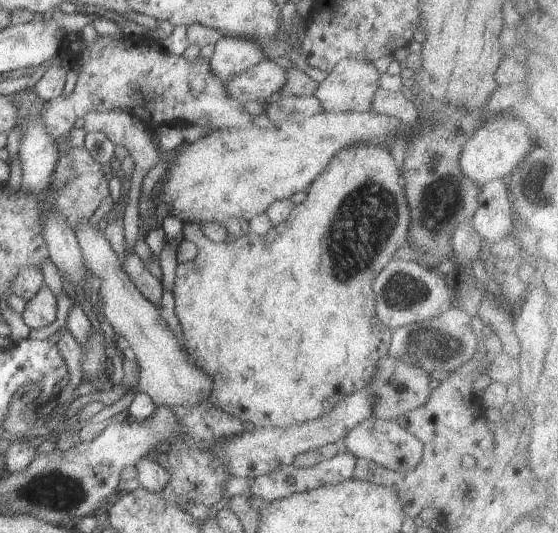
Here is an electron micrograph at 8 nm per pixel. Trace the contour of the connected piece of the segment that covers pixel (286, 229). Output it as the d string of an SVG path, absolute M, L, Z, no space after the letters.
M362 144L343 149L337 157L333 157L328 169L313 181L309 193L307 193L307 199L300 205L294 205L289 217L278 225L273 225L265 235L251 232L235 240L215 243L203 237L204 233L197 222L185 223L185 237L191 239L193 243L197 243L199 253L195 259L177 265L172 293L175 299L177 319L181 323L184 347L189 353L189 357L195 361L197 368L204 372L212 382L210 392L212 405L221 412L237 417L243 424L253 423L255 427L289 427L311 422L326 415L351 393L362 389L369 384L369 381L373 380L377 365L387 354L391 341L391 329L387 328L375 314L375 297L372 286L368 283L371 275L363 275L363 271L373 269L373 227L375 227L375 257L377 257L377 253L383 253L387 249L387 263L390 263L391 259L395 258L398 249L408 242L407 235L409 235L411 215L406 194L403 191L403 183L399 183L399 181L401 181L401 177L399 177L399 171L389 147Z

